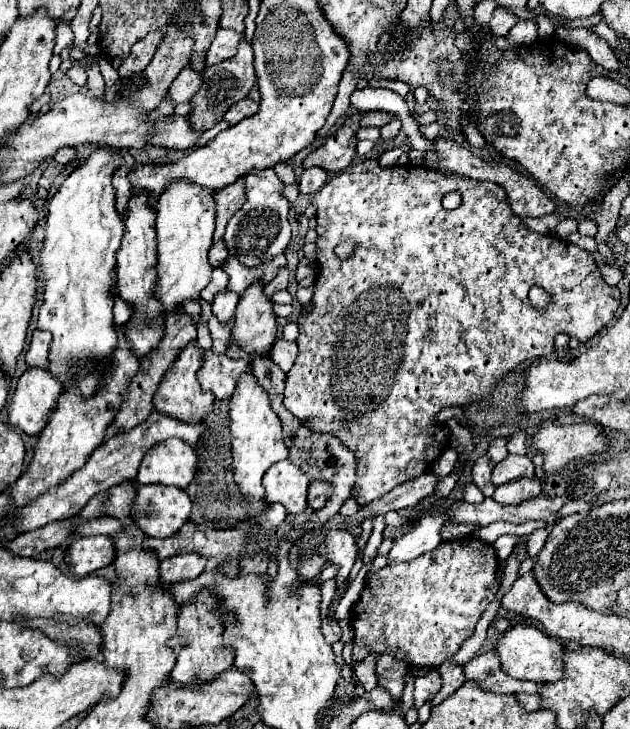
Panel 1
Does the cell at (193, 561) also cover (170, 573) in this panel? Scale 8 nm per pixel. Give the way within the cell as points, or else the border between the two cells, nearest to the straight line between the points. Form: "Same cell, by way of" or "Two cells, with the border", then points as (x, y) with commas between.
Same cell, by way of (182, 562)

